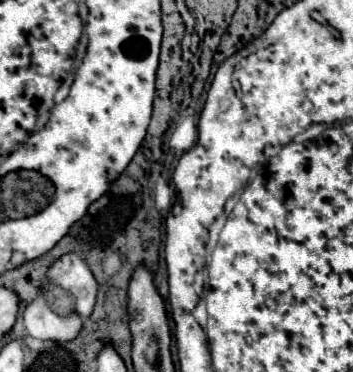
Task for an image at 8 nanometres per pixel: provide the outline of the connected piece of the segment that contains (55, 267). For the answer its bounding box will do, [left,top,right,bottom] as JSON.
[47,253,97,317]

